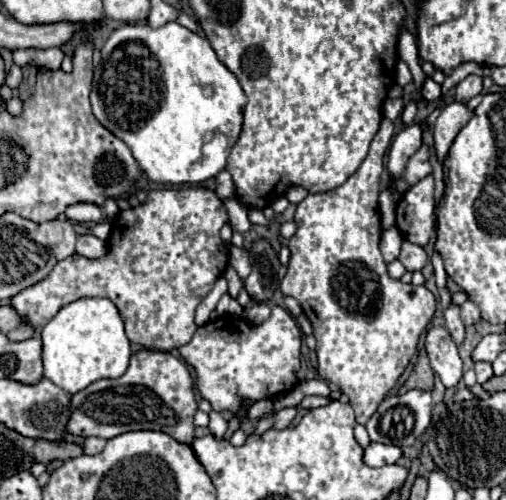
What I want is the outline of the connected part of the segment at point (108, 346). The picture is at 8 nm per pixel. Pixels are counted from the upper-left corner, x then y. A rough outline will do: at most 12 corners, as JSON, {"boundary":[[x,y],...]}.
{"boundary":[[109,299],[63,305],[43,327],[45,377],[71,395],[129,367]]}

